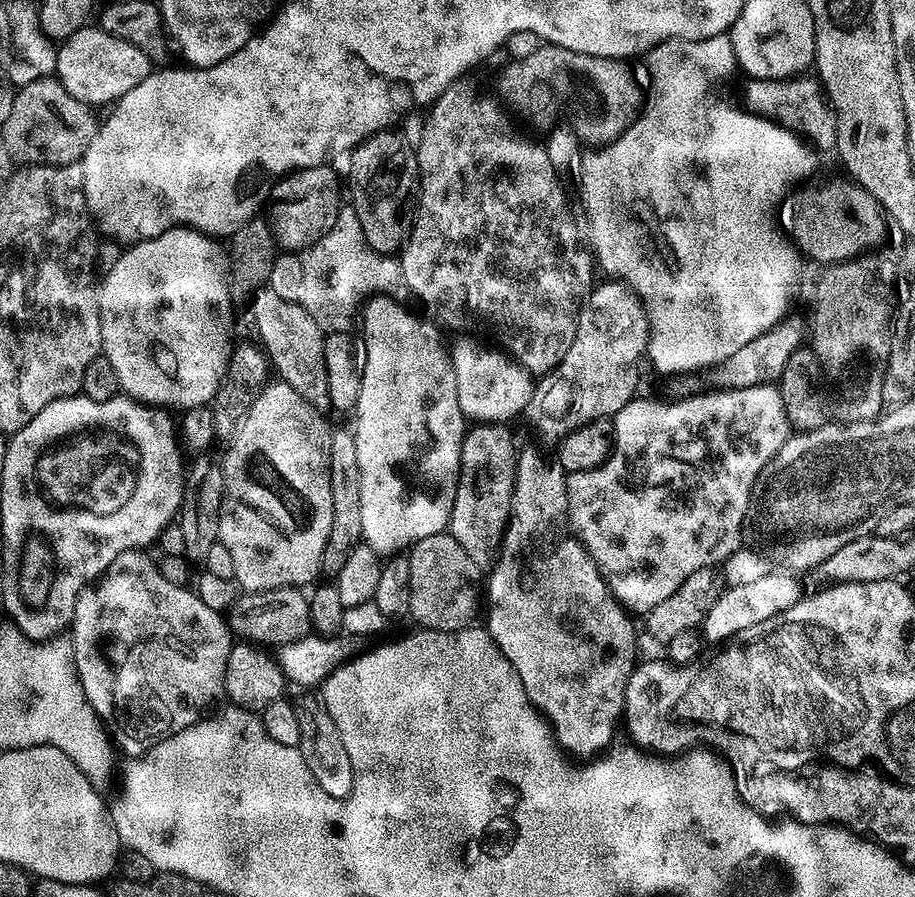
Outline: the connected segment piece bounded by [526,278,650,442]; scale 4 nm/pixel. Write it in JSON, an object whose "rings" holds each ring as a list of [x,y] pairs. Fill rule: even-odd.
{"rings":[[[608,278],[603,281],[605,284],[597,283],[595,287],[593,287],[592,291],[588,293],[587,296],[584,297],[584,305],[580,307],[580,317],[578,318],[578,322],[576,323],[576,333],[574,334],[574,342],[570,342],[570,350],[566,350],[566,354],[562,358],[562,362],[558,362],[558,366],[550,372],[545,372],[543,376],[539,377],[538,383],[535,385],[533,390],[533,396],[531,402],[528,404],[526,409],[527,416],[530,416],[531,422],[536,426],[537,430],[541,432],[542,435],[545,436],[548,440],[553,440],[553,442],[559,441],[566,434],[570,434],[574,431],[575,428],[580,428],[583,424],[589,424],[592,420],[603,420],[605,418],[615,417],[616,412],[618,410],[622,410],[622,406],[626,406],[629,402],[633,400],[633,398],[637,395],[636,387],[640,384],[640,360],[642,364],[642,357],[647,353],[648,350],[648,333],[650,331],[649,323],[648,323],[648,309],[640,295],[639,292],[636,291],[635,288],[629,286],[627,283],[621,282],[616,278]]]}

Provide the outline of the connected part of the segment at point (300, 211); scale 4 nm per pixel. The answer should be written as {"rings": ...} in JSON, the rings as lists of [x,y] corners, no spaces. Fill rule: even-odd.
{"rings":[[[323,163],[313,168],[298,168],[275,185],[274,196],[280,199],[280,205],[276,208],[274,231],[281,249],[308,250],[334,226],[342,207],[342,180],[336,177],[334,169],[328,167],[332,166]]]}

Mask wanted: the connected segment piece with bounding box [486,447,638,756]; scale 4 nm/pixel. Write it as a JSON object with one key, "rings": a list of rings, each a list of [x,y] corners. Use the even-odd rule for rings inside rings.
{"rings":[[[536,448],[519,449],[508,522],[504,525],[504,535],[500,538],[491,565],[492,573],[486,576],[486,631],[511,664],[523,698],[550,725],[555,743],[565,753],[592,756],[595,752],[605,751],[603,748],[611,742],[616,732],[616,722],[618,726],[624,711],[627,679],[638,663],[636,628],[632,625],[633,617],[612,595],[604,573],[596,567],[583,543],[573,533],[572,537],[560,529],[570,524],[568,476],[561,464],[549,457],[548,460]]]}

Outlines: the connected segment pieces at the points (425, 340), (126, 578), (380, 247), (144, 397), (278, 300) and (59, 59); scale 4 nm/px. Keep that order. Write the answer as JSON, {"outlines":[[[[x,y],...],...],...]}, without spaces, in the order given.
{"outlines":[[[[376,294],[371,297],[363,305],[362,315],[358,320],[358,328],[360,326],[360,332],[364,335],[364,360],[362,356],[362,367],[360,368],[360,389],[358,390],[358,402],[354,409],[354,417],[356,416],[356,424],[354,423],[354,435],[356,438],[356,445],[358,446],[358,470],[362,470],[362,540],[363,543],[370,545],[377,554],[400,554],[405,550],[408,550],[412,545],[419,542],[422,538],[427,538],[430,535],[438,535],[439,532],[445,531],[448,527],[448,519],[452,513],[452,507],[454,506],[454,494],[456,493],[456,483],[458,482],[458,474],[460,473],[460,446],[464,441],[464,433],[466,431],[466,419],[462,410],[459,408],[458,402],[458,389],[457,379],[455,377],[454,362],[452,361],[452,354],[449,345],[444,345],[444,336],[440,333],[440,328],[436,324],[431,324],[428,320],[423,320],[416,312],[411,312],[404,304],[399,304],[391,295],[388,294]]],[[[131,548],[122,554],[118,554],[118,558],[114,558],[114,562],[110,562],[110,566],[104,571],[104,575],[99,580],[80,591],[79,596],[76,597],[74,618],[70,625],[73,662],[81,688],[88,699],[88,704],[96,712],[101,724],[104,725],[104,731],[108,733],[111,743],[115,747],[117,744],[126,755],[132,756],[131,758],[143,757],[151,752],[157,744],[161,744],[166,737],[178,734],[182,730],[186,730],[186,726],[198,723],[205,713],[211,709],[208,707],[215,700],[223,701],[225,699],[226,658],[230,654],[234,643],[232,630],[228,626],[227,619],[221,613],[210,610],[210,606],[205,606],[202,598],[198,598],[191,587],[183,588],[182,585],[175,584],[170,577],[163,576],[160,573],[159,566],[147,556],[148,554],[147,551],[138,548]]],[[[389,130],[387,132],[376,132],[373,136],[367,136],[360,144],[357,144],[352,149],[350,155],[347,157],[348,160],[348,180],[346,176],[346,188],[352,191],[352,199],[350,199],[350,205],[353,210],[357,212],[358,220],[362,224],[362,230],[365,232],[365,238],[372,247],[373,251],[392,254],[397,251],[403,245],[404,241],[407,240],[409,232],[412,230],[412,221],[416,214],[416,206],[418,203],[418,181],[420,178],[420,171],[416,165],[416,150],[411,143],[407,144],[402,137],[396,133],[396,130]]],[[[177,226],[158,234],[149,240],[135,241],[125,247],[121,257],[114,262],[112,269],[106,272],[100,290],[100,313],[102,314],[102,354],[110,358],[110,366],[114,366],[114,374],[118,374],[120,392],[131,399],[149,406],[163,406],[165,409],[180,408],[187,410],[207,405],[218,390],[225,370],[227,370],[229,353],[234,347],[232,340],[232,296],[228,293],[228,272],[230,276],[230,256],[219,239],[207,236],[197,228]]],[[[264,286],[259,289],[260,292],[252,300],[252,316],[256,319],[256,332],[260,335],[259,343],[262,345],[264,352],[270,361],[271,367],[274,369],[283,383],[288,384],[298,394],[302,394],[302,398],[306,402],[310,402],[321,410],[329,407],[328,402],[328,383],[326,382],[326,370],[324,369],[324,338],[326,333],[318,326],[318,322],[307,313],[307,311],[299,303],[294,301],[286,301],[283,295],[274,289]]],[[[83,26],[66,37],[55,49],[55,79],[78,102],[89,106],[105,104],[111,106],[122,98],[138,82],[142,82],[154,71],[154,64],[145,49],[134,46],[117,36],[103,32],[98,26]]]]}

